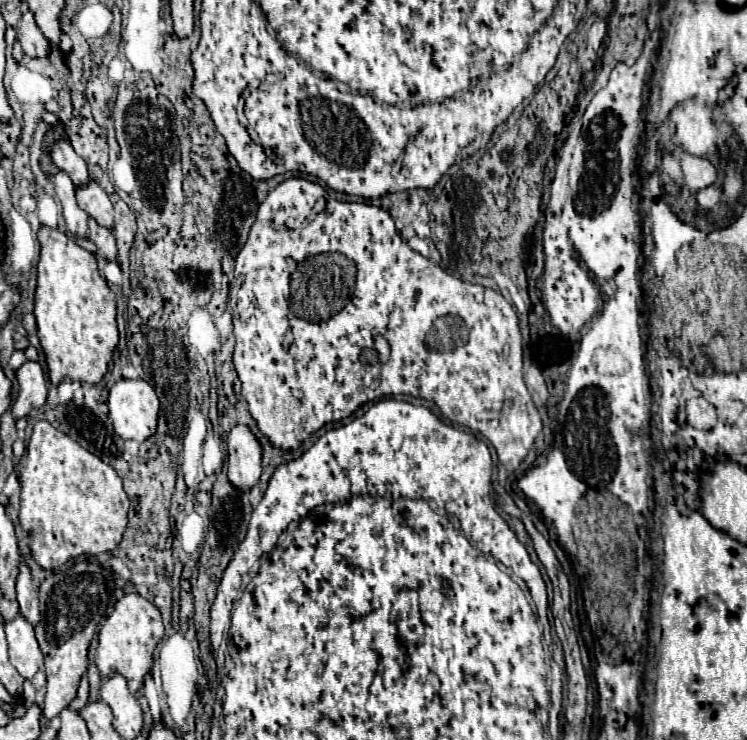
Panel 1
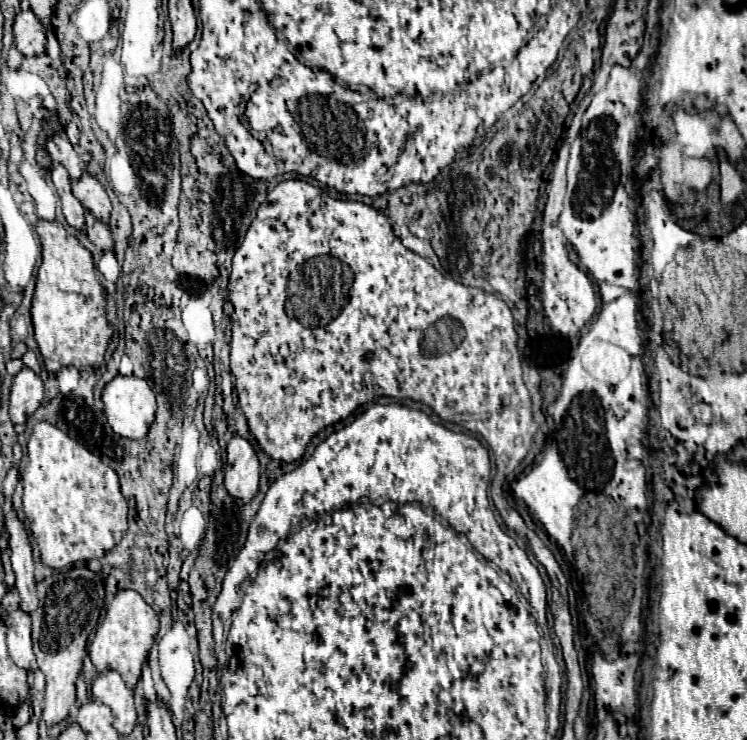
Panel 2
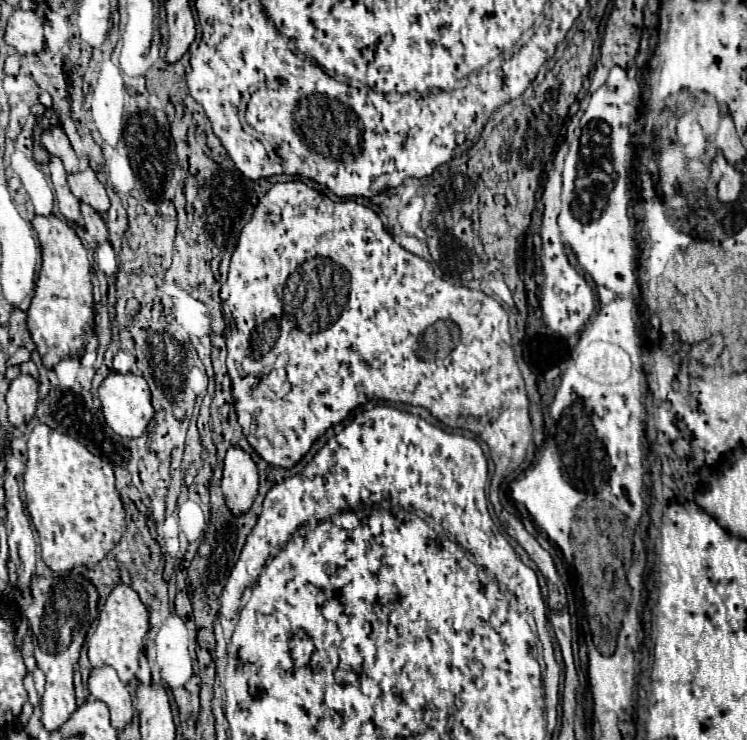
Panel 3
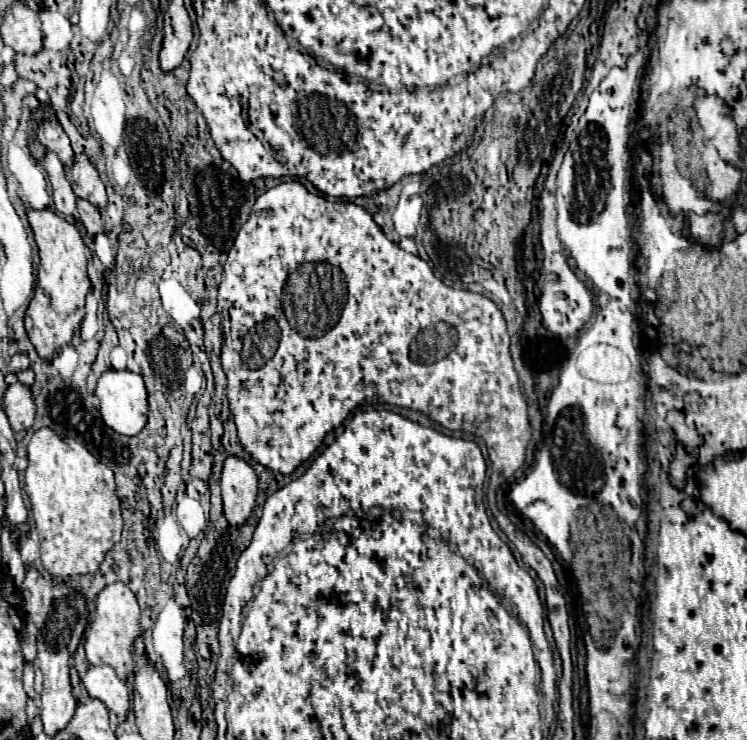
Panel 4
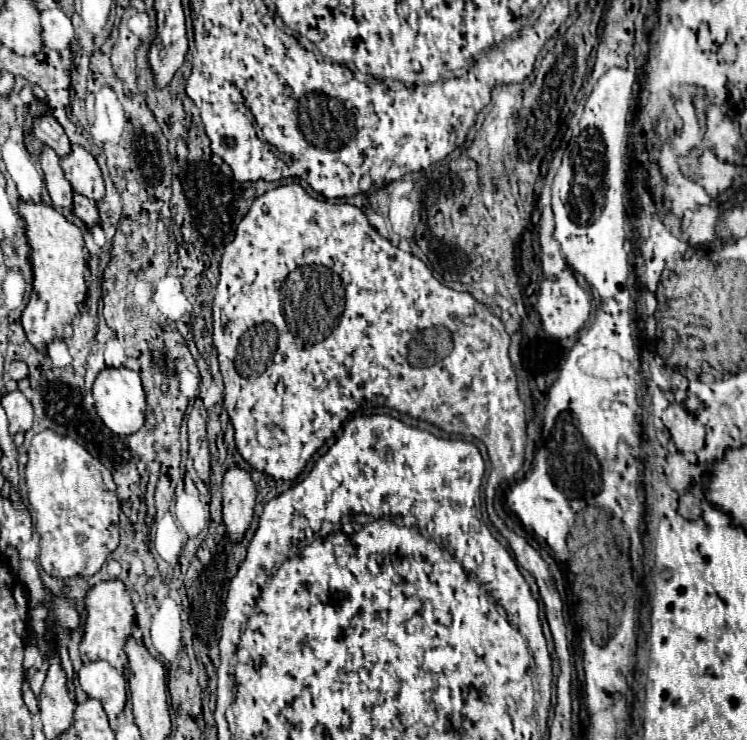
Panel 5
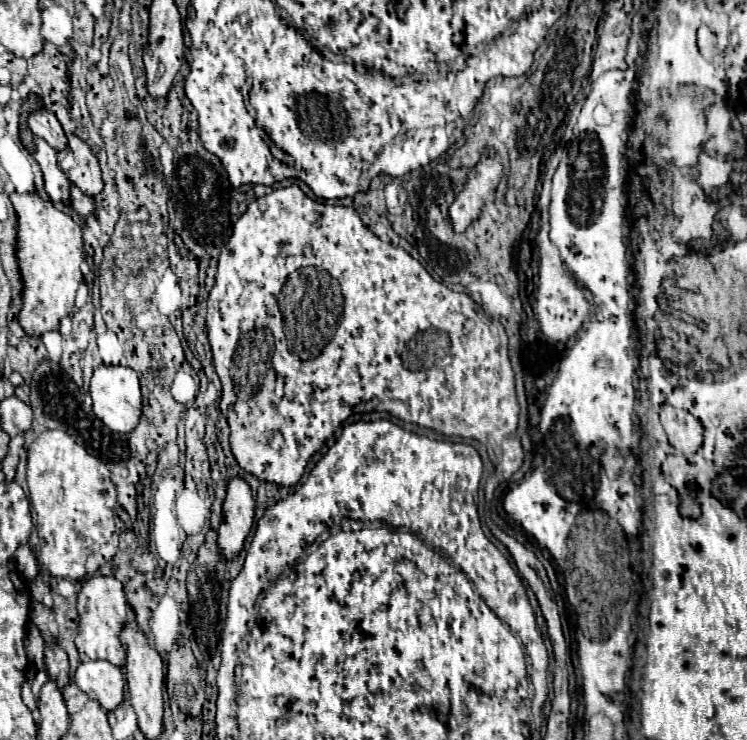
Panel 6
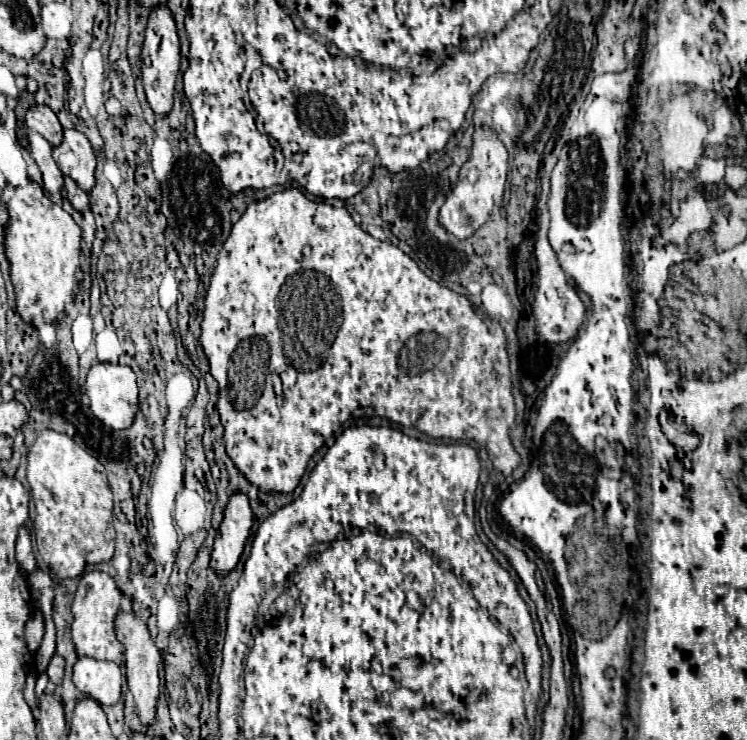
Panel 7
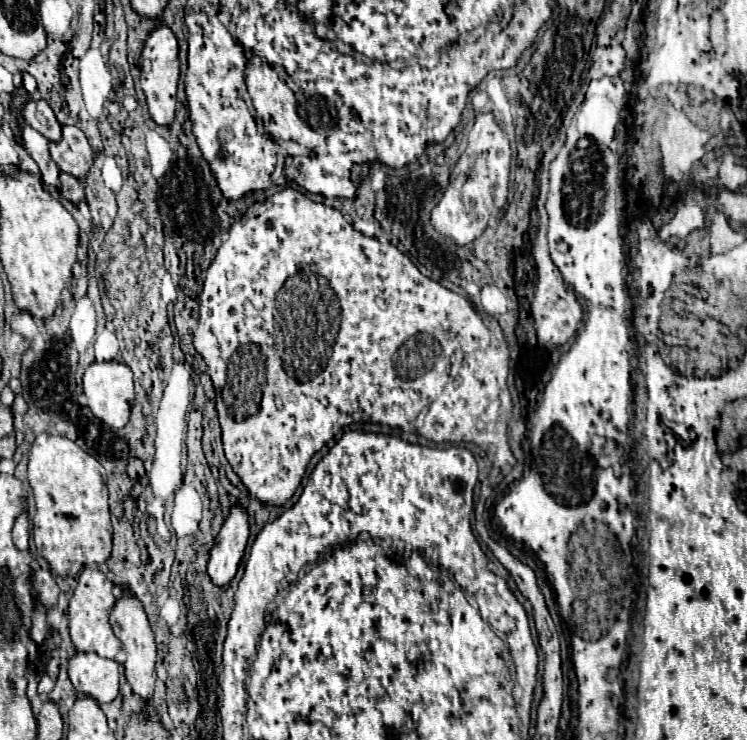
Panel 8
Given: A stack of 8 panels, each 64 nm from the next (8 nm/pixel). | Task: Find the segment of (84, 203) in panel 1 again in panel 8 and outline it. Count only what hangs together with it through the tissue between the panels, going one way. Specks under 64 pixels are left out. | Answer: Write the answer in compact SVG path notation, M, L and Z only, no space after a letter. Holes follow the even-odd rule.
M62 126L62 140L50 144L50 156L62 172L72 174L82 182L94 162L94 150L84 132L76 126Z

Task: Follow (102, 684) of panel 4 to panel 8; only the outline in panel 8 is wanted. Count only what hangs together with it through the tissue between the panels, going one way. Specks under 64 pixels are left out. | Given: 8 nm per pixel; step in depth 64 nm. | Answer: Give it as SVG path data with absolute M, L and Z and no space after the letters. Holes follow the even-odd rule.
M78 652L68 662L68 676L74 688L92 696L96 702L112 702L118 696L118 666L114 660L100 658L94 652Z

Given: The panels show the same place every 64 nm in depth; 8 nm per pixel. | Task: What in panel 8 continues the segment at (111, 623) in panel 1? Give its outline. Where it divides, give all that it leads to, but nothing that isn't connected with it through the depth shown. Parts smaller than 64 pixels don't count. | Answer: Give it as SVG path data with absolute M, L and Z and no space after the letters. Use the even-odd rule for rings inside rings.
M86 568L80 578L78 586L74 590L74 596L70 598L70 636L78 652L96 652L102 658L116 658L122 644L112 632L112 626L108 622L108 614L116 602L114 596L114 584L98 570L98 568Z

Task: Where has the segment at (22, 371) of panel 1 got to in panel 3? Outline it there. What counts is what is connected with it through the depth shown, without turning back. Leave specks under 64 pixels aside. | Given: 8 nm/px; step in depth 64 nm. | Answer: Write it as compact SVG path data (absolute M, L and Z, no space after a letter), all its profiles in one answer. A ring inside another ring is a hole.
M20 374L10 384L10 390L6 394L6 404L8 404L8 418L12 426L20 428L28 424L38 404L38 380L28 374Z

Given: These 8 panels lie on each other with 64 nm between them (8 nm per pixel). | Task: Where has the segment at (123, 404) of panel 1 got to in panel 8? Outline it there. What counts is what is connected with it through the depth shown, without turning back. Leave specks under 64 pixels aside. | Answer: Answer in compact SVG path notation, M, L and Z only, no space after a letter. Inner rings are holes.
M116 360L94 362L84 372L84 394L88 398L88 408L96 418L100 418L110 428L124 428L130 420L130 410L134 402L134 380L132 370Z

